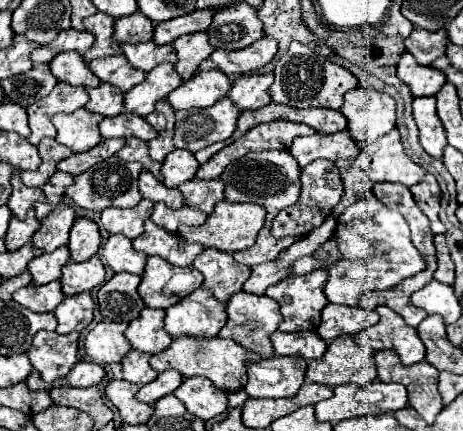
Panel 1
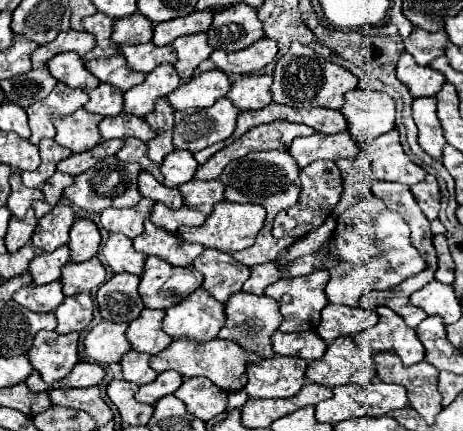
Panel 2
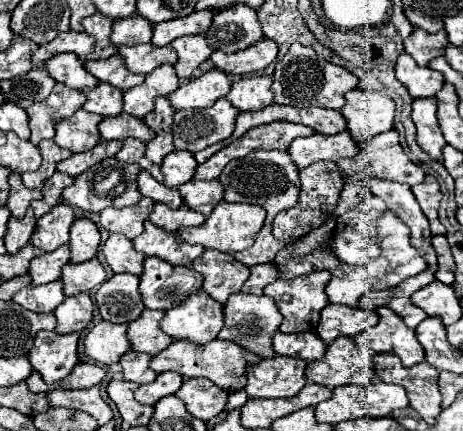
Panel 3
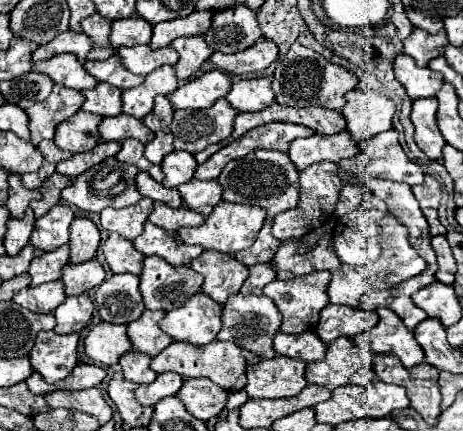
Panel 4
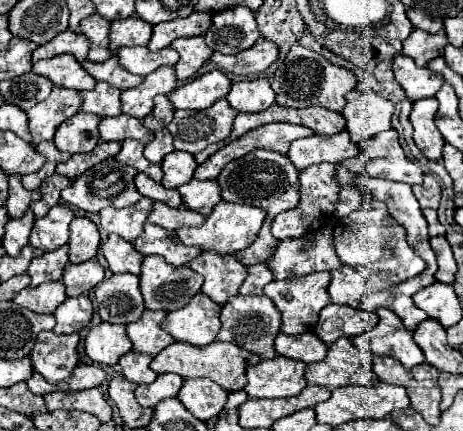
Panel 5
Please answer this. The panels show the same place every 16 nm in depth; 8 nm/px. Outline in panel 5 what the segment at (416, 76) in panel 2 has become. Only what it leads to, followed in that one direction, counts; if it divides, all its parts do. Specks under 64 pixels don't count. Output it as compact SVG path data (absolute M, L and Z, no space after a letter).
M398 54L394 58L394 76L406 90L406 96L414 102L420 98L432 98L442 88L444 78L428 68L418 68L410 56Z

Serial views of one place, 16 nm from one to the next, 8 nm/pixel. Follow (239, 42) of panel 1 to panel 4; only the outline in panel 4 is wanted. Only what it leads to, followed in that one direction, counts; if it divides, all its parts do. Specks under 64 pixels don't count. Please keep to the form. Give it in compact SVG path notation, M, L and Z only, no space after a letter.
M232 6L220 12L214 12L212 26L206 32L206 44L212 50L224 54L234 54L250 48L262 36L256 12L248 6Z

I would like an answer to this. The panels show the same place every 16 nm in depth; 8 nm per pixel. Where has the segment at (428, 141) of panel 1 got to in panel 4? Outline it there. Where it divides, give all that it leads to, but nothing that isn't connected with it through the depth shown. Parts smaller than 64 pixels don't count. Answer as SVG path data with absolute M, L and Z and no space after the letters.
M420 98L412 104L412 122L416 126L416 144L432 158L442 160L442 148L446 140L442 138L442 132L436 124L436 98Z

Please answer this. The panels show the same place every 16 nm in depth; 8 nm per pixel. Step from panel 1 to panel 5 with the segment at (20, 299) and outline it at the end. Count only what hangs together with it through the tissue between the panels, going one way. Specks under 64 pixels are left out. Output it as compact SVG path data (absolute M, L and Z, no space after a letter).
M48 282L40 284L40 288L24 288L20 290L18 296L14 296L14 302L32 310L32 312L42 312L42 314L52 314L62 302L66 300L64 294L64 284L58 282Z

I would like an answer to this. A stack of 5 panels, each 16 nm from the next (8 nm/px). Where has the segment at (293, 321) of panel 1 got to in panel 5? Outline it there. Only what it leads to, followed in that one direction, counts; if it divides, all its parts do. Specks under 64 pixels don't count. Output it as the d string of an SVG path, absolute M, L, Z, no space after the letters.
M312 272L308 276L298 276L292 280L274 280L264 286L264 294L272 298L276 308L282 314L282 332L284 334L300 334L314 330L318 322L318 314L324 306L330 304L328 300L328 284L330 284L330 274L328 272Z

